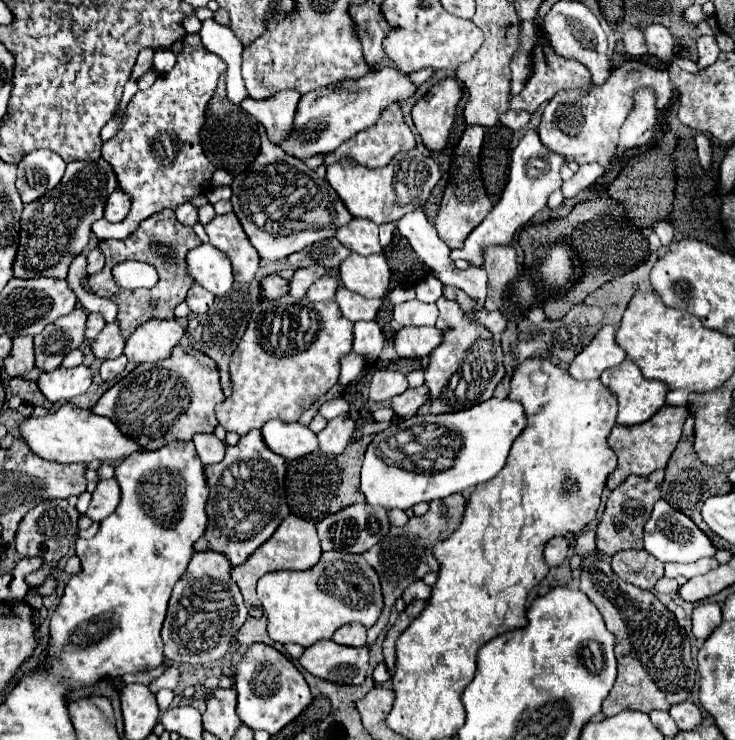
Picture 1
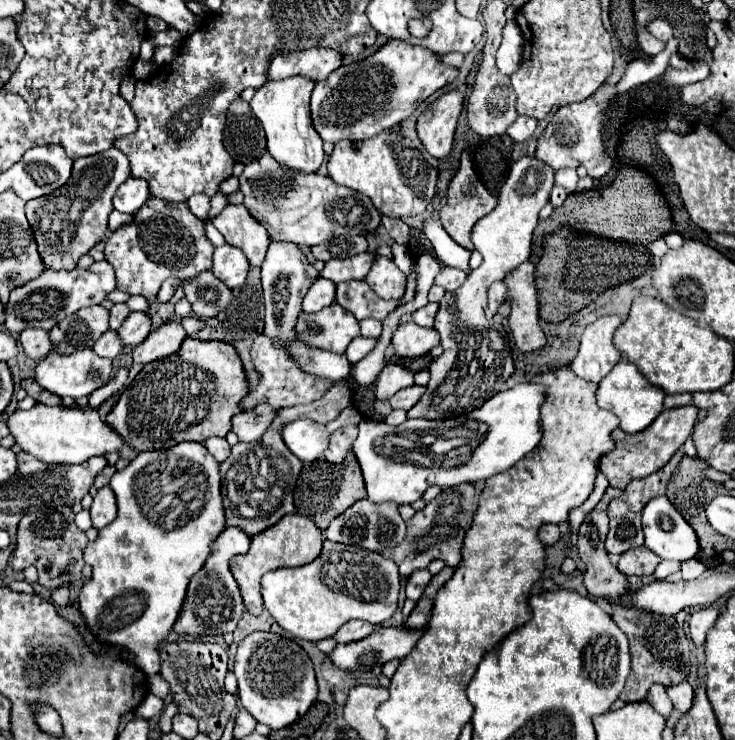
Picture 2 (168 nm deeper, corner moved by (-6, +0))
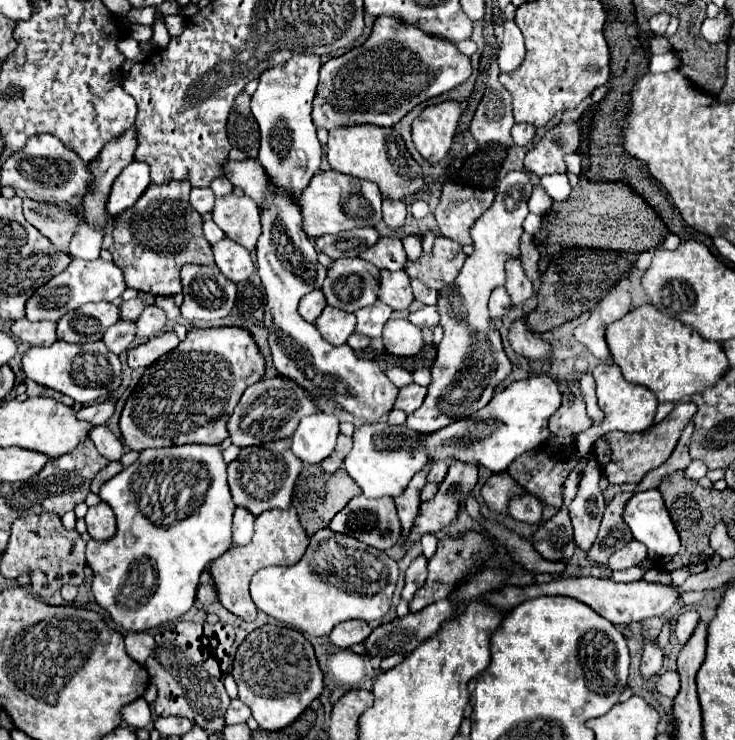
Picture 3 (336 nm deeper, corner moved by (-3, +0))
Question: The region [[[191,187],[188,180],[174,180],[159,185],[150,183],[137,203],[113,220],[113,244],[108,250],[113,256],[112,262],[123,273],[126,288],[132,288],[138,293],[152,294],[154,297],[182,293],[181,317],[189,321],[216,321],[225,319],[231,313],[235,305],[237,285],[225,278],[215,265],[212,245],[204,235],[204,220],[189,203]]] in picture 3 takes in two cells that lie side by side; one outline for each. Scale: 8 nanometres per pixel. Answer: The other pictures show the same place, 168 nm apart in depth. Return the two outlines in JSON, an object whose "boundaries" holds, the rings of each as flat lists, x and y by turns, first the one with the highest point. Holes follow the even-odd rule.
{"boundaries":[[[174,180,159,185,150,183,137,203,113,220,113,244,108,250,113,256,112,262,123,273,126,288,132,288,138,293,152,294,154,297,176,296,182,293,180,271,184,264,215,265,212,245,204,235,204,220,189,203,191,187,188,180]],[[184,264,181,267,180,279,182,285,183,303,180,305,180,316,185,320,210,320,225,319,231,313,235,305,237,285,225,278,218,266,198,266,196,264]]]}

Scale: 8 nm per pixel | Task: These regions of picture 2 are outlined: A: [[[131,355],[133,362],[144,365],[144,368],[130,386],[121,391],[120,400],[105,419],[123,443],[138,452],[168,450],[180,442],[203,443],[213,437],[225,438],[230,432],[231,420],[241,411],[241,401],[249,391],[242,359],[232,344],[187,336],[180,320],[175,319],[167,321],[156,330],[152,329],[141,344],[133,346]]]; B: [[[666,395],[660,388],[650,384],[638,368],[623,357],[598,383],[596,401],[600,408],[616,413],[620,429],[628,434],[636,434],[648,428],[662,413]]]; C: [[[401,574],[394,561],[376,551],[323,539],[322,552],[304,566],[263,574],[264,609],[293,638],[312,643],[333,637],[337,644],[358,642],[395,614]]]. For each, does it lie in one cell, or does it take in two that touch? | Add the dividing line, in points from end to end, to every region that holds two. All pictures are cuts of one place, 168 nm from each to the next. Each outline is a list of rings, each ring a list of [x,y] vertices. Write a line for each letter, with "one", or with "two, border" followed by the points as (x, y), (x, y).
A: two, border (187, 336), (174, 353), (149, 361), (144, 365)
B: one
C: two, border (374, 625), (364, 619), (350, 619), (335, 632), (333, 637)

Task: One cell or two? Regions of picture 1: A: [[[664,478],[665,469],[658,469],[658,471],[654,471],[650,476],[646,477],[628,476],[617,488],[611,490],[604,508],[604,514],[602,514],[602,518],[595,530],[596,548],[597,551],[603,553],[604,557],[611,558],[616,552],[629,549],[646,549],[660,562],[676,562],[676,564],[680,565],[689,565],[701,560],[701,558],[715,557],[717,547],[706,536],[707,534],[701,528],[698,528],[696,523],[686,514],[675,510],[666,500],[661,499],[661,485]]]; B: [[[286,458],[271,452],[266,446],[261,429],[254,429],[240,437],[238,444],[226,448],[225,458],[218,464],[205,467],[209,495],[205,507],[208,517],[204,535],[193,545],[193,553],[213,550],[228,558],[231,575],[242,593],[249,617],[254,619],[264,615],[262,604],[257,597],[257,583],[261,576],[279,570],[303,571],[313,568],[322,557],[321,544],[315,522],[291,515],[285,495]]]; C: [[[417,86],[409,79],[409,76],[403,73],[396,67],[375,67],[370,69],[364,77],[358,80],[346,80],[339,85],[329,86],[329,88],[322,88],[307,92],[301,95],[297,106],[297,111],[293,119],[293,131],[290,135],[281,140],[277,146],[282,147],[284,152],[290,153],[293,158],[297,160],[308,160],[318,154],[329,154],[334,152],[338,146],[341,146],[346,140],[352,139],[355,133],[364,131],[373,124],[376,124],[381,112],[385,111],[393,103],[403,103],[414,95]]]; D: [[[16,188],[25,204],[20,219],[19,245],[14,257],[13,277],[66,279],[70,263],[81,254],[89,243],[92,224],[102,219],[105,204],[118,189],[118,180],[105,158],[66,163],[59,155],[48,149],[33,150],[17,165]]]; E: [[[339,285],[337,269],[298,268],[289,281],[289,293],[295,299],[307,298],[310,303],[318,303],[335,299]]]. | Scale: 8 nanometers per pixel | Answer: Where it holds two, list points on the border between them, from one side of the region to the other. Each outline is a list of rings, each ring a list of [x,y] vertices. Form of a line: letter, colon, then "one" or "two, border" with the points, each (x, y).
A: two, border (661, 499), (653, 505), (649, 517), (643, 526), (642, 541), (644, 548)
B: two, border (290, 515), (277, 526), (273, 534), (243, 563), (232, 568)
C: one
D: two, border (67, 163), (61, 180), (57, 185), (25, 205)
E: two, border (336, 276), (329, 273), (318, 277), (307, 288), (306, 297)

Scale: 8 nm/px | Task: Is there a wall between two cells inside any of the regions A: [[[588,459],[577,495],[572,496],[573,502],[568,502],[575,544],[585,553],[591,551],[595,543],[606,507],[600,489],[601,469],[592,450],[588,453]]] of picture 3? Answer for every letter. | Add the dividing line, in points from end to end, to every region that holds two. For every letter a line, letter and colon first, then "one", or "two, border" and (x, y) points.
A: one

